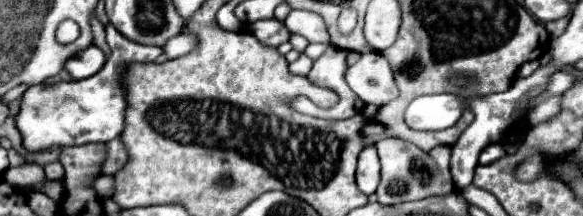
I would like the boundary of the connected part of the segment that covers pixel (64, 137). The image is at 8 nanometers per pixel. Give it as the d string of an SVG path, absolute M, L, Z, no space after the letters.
M112 25L106 27L106 41L112 53L96 75L82 81L32 85L24 93L20 113L16 117L16 127L20 129L24 147L28 151L40 151L52 145L64 147L64 145L84 145L84 143L98 143L98 141L106 143L124 131L124 117L128 107L124 73L130 63L156 61L162 55L162 49L128 41Z

